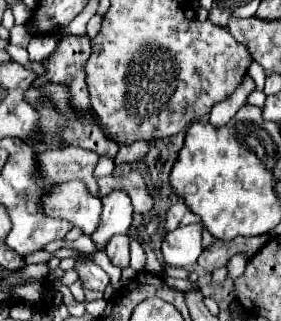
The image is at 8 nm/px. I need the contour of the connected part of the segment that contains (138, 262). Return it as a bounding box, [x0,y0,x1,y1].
[126,234,146,272]

